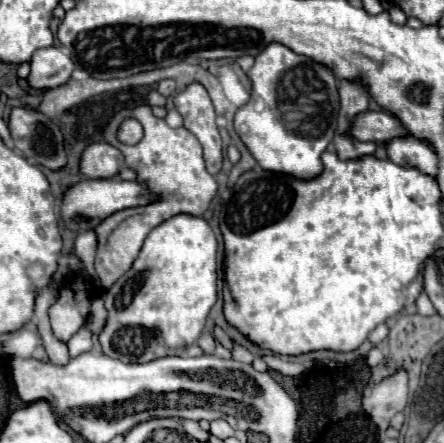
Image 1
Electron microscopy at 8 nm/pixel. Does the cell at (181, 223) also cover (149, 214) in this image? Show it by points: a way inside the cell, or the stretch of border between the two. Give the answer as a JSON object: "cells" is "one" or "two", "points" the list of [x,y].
{"cells":"two","points":[[132,266],[140,255],[145,239],[156,226],[169,220],[172,216],[185,211],[192,211],[193,215],[196,216],[206,216]]}

